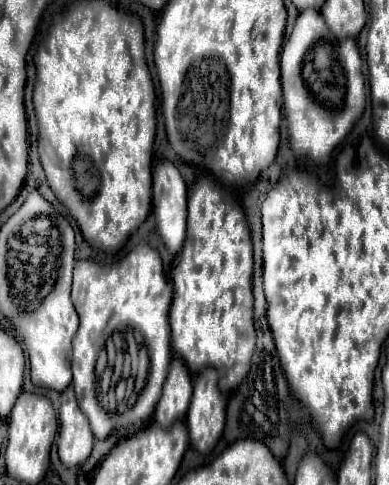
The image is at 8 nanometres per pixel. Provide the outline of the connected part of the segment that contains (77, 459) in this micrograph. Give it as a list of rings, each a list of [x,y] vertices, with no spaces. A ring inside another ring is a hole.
[[[71,386],[61,394],[59,422],[61,422],[57,436],[59,460],[67,468],[81,466],[91,456],[93,432],[89,430],[89,422],[85,422],[85,416],[77,406],[77,398]]]

